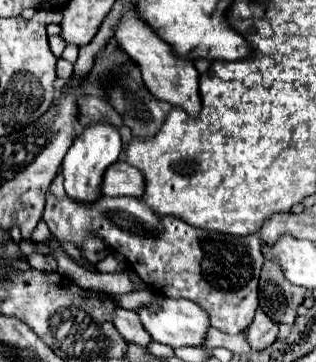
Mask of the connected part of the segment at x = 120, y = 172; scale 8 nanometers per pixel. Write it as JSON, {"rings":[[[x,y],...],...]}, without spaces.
{"rings":[[[119,160],[107,168],[99,190],[103,196],[141,196],[143,176],[137,168]]]}

